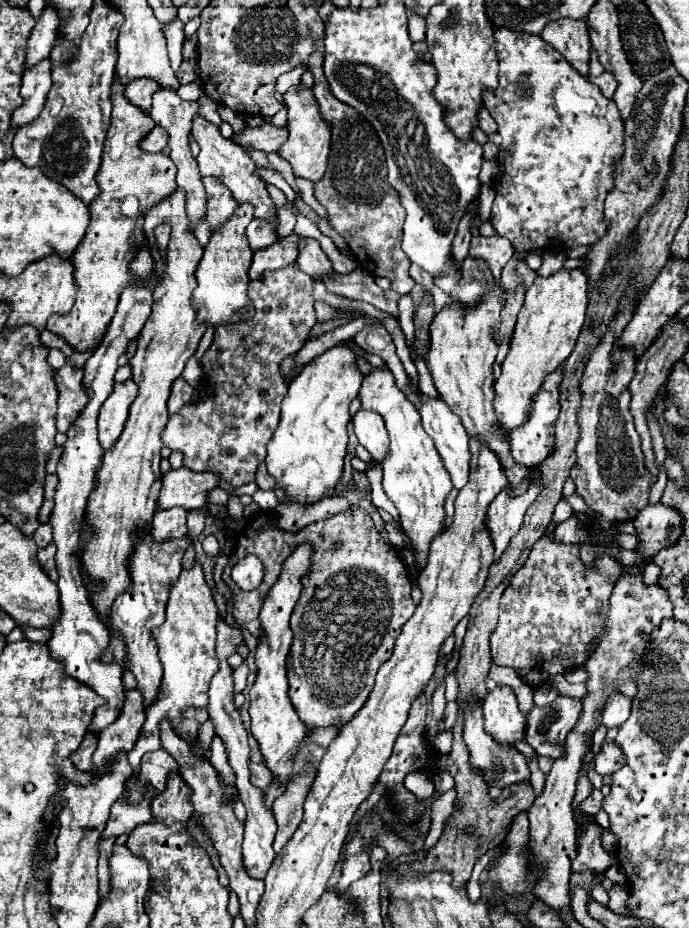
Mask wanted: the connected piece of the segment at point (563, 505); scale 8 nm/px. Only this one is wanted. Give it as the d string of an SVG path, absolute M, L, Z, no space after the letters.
M562 499L558 505L556 505L556 511L554 511L554 517L552 517L552 523L554 525L558 525L558 523L562 523L562 521L566 521L568 517L572 517L572 507Z

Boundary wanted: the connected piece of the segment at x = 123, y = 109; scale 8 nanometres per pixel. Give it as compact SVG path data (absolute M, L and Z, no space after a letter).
M114 75L112 83L112 105L114 105L114 133L106 135L104 153L102 153L102 167L100 175L96 175L100 197L90 205L90 225L74 251L74 267L76 267L76 283L78 295L72 311L68 315L52 315L46 323L46 329L64 337L72 347L78 351L86 351L96 347L102 341L102 335L116 313L116 305L120 293L126 287L144 285L156 289L162 281L156 269L140 281L132 271L130 263L136 259L138 247L146 245L144 233L144 215L170 197L176 191L176 165L163 152L148 153L140 147L146 135L156 127L150 113L142 107L130 103L124 95L126 85L120 83L118 75Z

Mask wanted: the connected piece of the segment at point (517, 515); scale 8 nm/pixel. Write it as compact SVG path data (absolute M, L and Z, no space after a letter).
M530 469L530 483L522 495L512 497L510 487L504 487L498 493L498 497L490 503L490 509L486 515L486 527L488 527L494 547L496 547L494 559L498 559L502 555L502 551L506 549L510 539L518 533L526 509L532 505L532 501L536 501L536 497L542 493L542 489L544 489L544 483L542 483L540 469Z

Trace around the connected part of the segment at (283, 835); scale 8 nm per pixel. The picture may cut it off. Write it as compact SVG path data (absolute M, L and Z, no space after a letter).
M306 765L306 769L294 777L294 781L288 785L288 789L272 805L272 813L278 823L278 833L274 839L276 855L282 853L282 847L290 841L290 837L294 835L294 831L298 829L298 825L302 821L302 803L312 787L314 775L316 775L316 771L310 765Z

